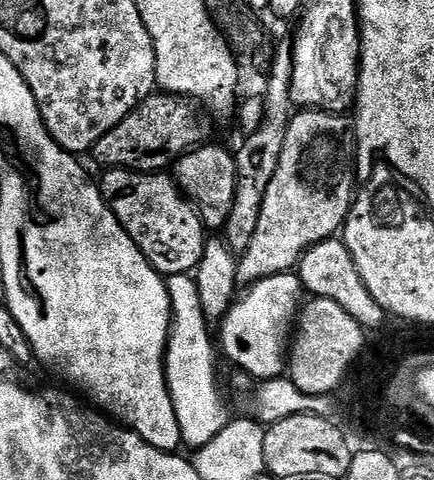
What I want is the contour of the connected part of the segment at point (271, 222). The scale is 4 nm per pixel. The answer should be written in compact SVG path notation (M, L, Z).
M302 109L291 116L284 143L280 151L280 163L276 163L276 175L272 175L272 183L268 183L268 191L264 191L264 203L260 207L260 223L256 223L256 231L252 231L252 239L248 247L238 257L238 280L243 286L249 287L256 281L263 281L281 273L289 273L302 260L307 249L316 243L331 240L345 226L346 217L350 213L350 206L354 204L356 184L354 185L354 161L359 160L356 134L349 116L340 113L325 113L323 109Z

